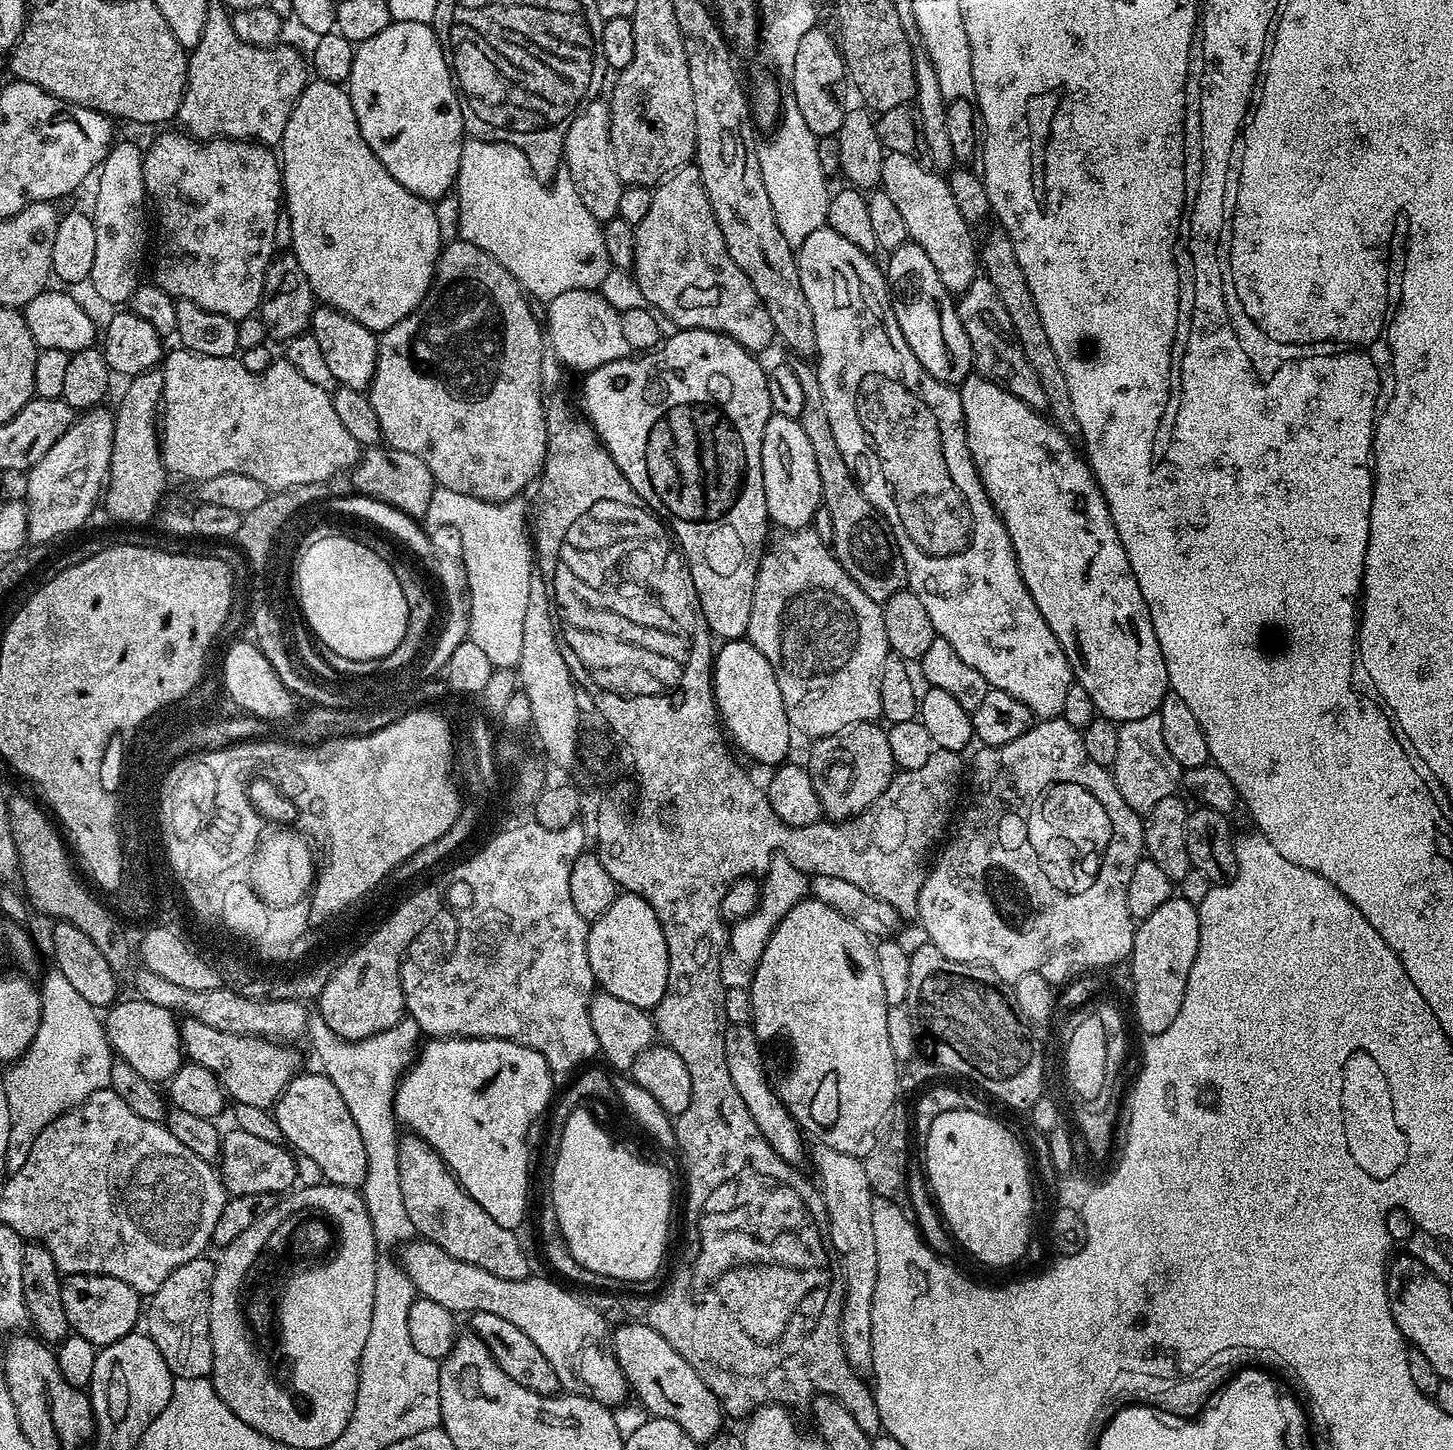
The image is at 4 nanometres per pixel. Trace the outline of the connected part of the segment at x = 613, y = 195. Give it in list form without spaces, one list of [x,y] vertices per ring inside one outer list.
[[[597,98],[588,101],[580,109],[574,122],[570,122],[570,130],[566,130],[564,139],[562,164],[566,174],[574,182],[586,210],[590,210],[593,218],[603,222],[618,216],[618,201],[622,199],[626,185],[618,178],[618,170],[614,162],[607,99]]]

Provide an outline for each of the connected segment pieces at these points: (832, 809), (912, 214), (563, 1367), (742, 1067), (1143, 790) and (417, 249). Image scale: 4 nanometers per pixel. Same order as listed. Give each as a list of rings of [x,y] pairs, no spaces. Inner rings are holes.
[[[876,722],[846,726],[834,734],[819,737],[813,743],[816,745],[809,750],[806,767],[810,781],[813,782],[814,791],[818,796],[821,813],[829,821],[851,820],[858,813],[865,812],[884,793],[886,786],[890,786],[892,777],[896,775],[898,769],[894,762],[894,754],[890,754],[888,734],[883,727],[879,728],[880,726]]]
[[[888,152],[882,162],[882,191],[890,194],[894,206],[898,206],[906,222],[909,241],[926,250],[934,270],[938,270],[938,278],[942,278],[942,286],[946,286],[950,293],[959,294],[965,292],[978,278],[978,244],[977,241],[972,241],[973,229],[966,222],[966,218],[962,218],[962,210],[958,210],[958,202],[954,202],[954,194],[950,194],[947,179],[931,167],[923,163],[920,165],[918,161],[916,156]]]
[[[423,1238],[413,1239],[401,1248],[404,1249],[401,1250],[400,1256],[398,1255],[398,1263],[423,1299],[438,1302],[438,1306],[446,1306],[446,1310],[453,1314],[485,1312],[498,1314],[498,1318],[506,1318],[506,1322],[514,1322],[514,1326],[518,1326],[518,1330],[522,1330],[522,1334],[526,1334],[526,1338],[530,1338],[530,1342],[534,1342],[534,1346],[542,1350],[546,1362],[550,1362],[554,1374],[558,1374],[558,1382],[565,1393],[585,1396],[609,1406],[620,1406],[627,1401],[624,1399],[630,1396],[628,1379],[622,1374],[622,1366],[618,1366],[618,1358],[612,1349],[610,1327],[608,1328],[607,1322],[604,1321],[603,1314],[594,1305],[587,1304],[582,1297],[575,1296],[571,1287],[563,1283],[555,1284],[552,1280],[543,1280],[535,1274],[523,1280],[498,1278],[498,1274],[490,1274],[490,1270],[482,1270],[470,1262],[462,1262],[446,1254],[442,1246],[434,1246],[434,1242]]]
[[[733,1023],[724,1030],[724,1045],[726,1046],[726,1066],[730,1066],[730,1079],[734,1081],[734,1090],[742,1094],[742,1102],[746,1102],[746,1110],[754,1118],[758,1130],[770,1142],[770,1146],[775,1150],[787,1164],[799,1165],[800,1159],[805,1159],[804,1140],[802,1129],[796,1123],[795,1118],[788,1112],[783,1099],[774,1089],[768,1085],[768,1072],[764,1069],[764,1056],[760,1053],[762,1041],[750,1026],[744,1028],[740,1024]]]
[[[1159,712],[1125,720],[1119,725],[1118,758],[1114,758],[1110,771],[1112,781],[1118,786],[1118,794],[1122,794],[1126,806],[1130,806],[1130,810],[1135,812],[1146,814],[1154,810],[1155,804],[1162,802],[1162,798],[1177,795],[1182,784],[1182,770],[1178,762],[1174,762],[1170,750],[1166,750]]]
[[[316,78],[304,85],[302,94],[286,122],[286,130],[282,134],[278,145],[278,156],[282,161],[282,179],[284,181],[283,203],[290,214],[290,230],[292,231],[291,255],[298,258],[298,266],[302,266],[302,274],[310,282],[310,290],[315,294],[321,305],[336,308],[342,314],[354,318],[354,322],[362,322],[377,334],[384,332],[390,326],[402,322],[410,313],[428,297],[428,291],[432,288],[432,282],[436,278],[436,262],[440,259],[442,241],[438,234],[438,218],[433,201],[418,198],[418,194],[410,194],[402,182],[397,182],[378,162],[374,150],[366,146],[366,138],[362,138],[362,130],[358,130],[358,118],[354,118],[354,106],[348,97],[347,87],[339,84],[331,84],[325,80]]]

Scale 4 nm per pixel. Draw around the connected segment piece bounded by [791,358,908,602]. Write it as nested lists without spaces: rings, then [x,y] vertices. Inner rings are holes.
[[[804,358],[793,359],[791,366],[802,386],[802,394],[806,397],[799,422],[802,431],[806,434],[806,439],[814,449],[814,462],[818,462],[818,478],[822,478],[822,507],[830,510],[830,518],[834,521],[830,547],[836,561],[846,570],[846,574],[850,574],[850,578],[859,586],[862,594],[866,594],[871,600],[877,602],[888,600],[894,594],[905,591],[908,583],[906,566],[898,542],[894,538],[894,530],[890,522],[886,522],[884,515],[869,502],[866,494],[862,494],[862,490],[852,477],[850,466],[846,466],[846,458],[842,458],[842,450],[838,450],[838,442],[834,442],[834,430],[830,430],[830,417],[826,415],[826,398],[822,398],[822,385],[818,383],[815,367]]]

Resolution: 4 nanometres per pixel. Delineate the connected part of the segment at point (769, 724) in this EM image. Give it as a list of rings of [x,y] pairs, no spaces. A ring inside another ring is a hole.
[[[747,638],[725,640],[715,649],[712,665],[712,693],[723,731],[749,756],[760,764],[779,766],[789,759],[788,747],[794,733],[782,706],[778,678],[766,658]]]

